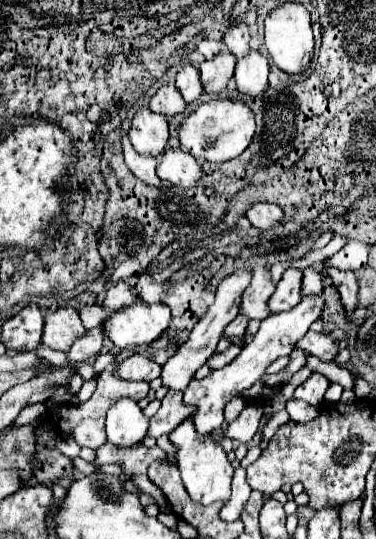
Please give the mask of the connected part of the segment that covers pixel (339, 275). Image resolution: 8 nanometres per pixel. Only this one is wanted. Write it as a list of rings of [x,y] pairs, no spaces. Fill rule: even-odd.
[[[326,269],[328,275],[332,277],[334,285],[338,287],[338,293],[342,297],[342,305],[346,311],[346,319],[350,321],[354,309],[358,307],[358,281],[352,271],[338,271],[338,269]]]

